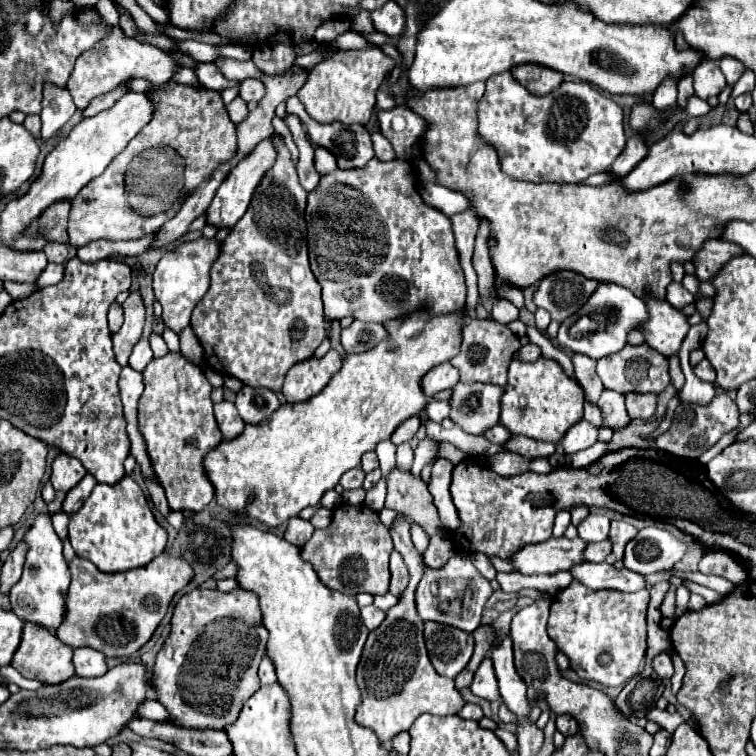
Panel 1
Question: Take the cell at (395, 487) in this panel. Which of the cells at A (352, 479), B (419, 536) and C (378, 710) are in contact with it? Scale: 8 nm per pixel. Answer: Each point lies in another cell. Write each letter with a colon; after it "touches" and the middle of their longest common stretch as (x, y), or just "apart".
A: apart
B: touches (422, 527)
C: touches (404, 516)

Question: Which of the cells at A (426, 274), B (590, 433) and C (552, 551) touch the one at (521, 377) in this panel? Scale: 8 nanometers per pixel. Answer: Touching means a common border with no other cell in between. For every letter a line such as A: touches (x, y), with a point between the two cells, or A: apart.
A: apart
B: touches (570, 426)
C: apart

